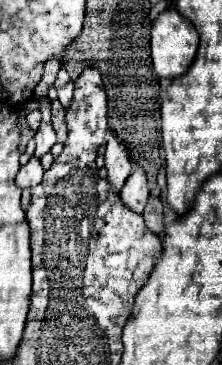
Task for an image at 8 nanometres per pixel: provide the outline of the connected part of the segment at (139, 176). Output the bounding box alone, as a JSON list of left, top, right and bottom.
[120,166,150,212]

